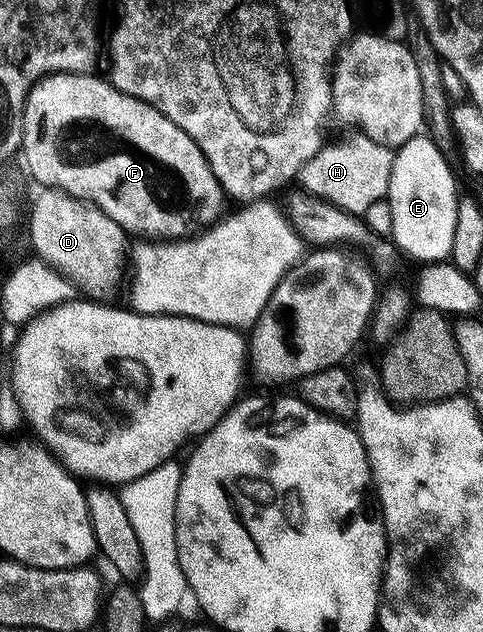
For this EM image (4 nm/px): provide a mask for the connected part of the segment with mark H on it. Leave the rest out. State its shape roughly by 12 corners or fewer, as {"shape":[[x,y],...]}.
{"shape":[[361,132],[297,175],[306,194],[363,217],[388,198],[396,152]]}

